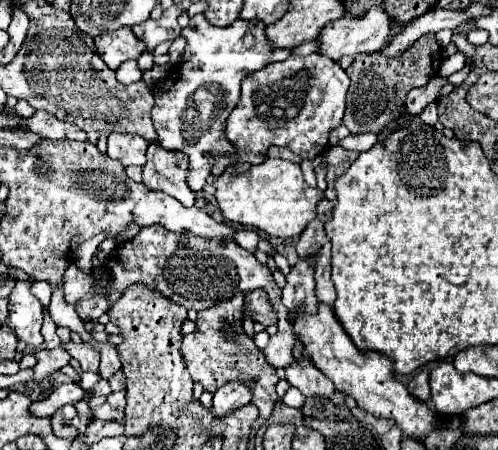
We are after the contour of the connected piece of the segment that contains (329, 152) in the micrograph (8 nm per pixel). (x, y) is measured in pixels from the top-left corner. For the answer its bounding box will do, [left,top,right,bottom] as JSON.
[323,146,357,208]

